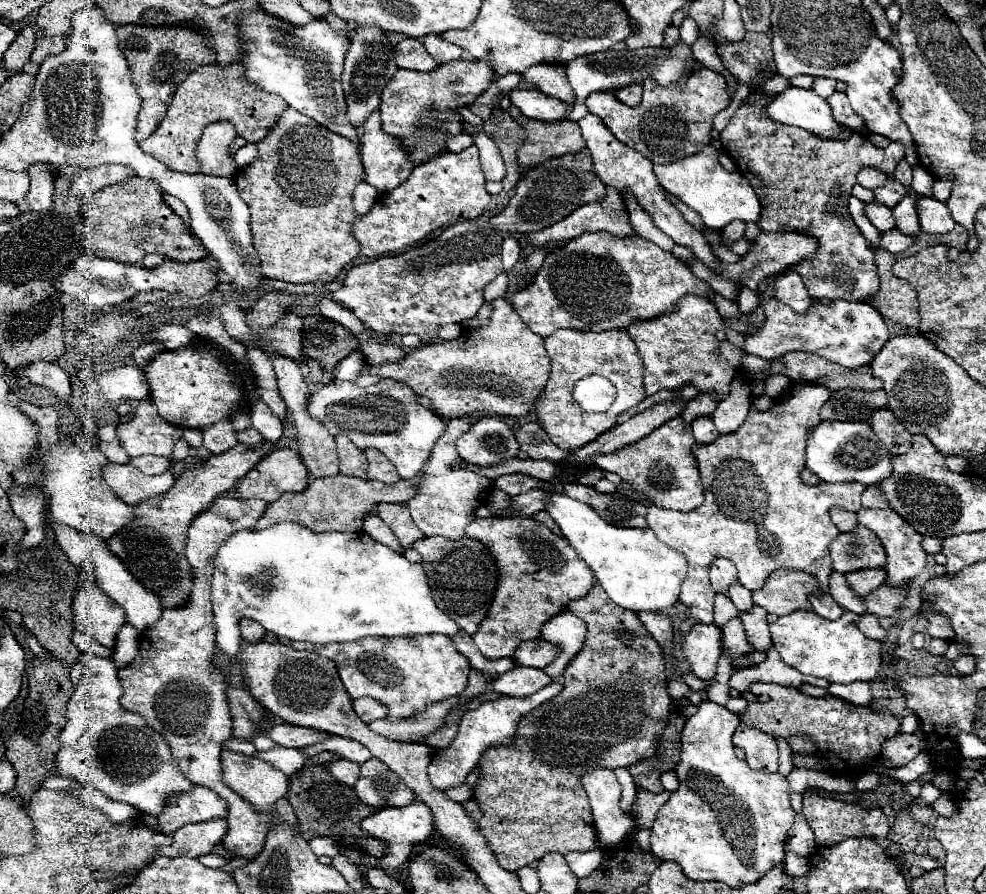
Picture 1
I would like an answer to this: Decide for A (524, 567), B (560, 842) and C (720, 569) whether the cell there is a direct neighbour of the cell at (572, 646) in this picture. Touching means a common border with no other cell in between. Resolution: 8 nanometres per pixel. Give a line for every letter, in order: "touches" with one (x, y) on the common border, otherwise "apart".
A: touches (550, 620)
B: touches (583, 641)
C: apart

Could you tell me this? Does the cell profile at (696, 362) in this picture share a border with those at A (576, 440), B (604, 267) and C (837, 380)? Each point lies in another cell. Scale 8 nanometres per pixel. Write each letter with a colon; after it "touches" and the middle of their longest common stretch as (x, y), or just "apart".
A: touches (641, 360)
B: touches (675, 306)
C: apart

